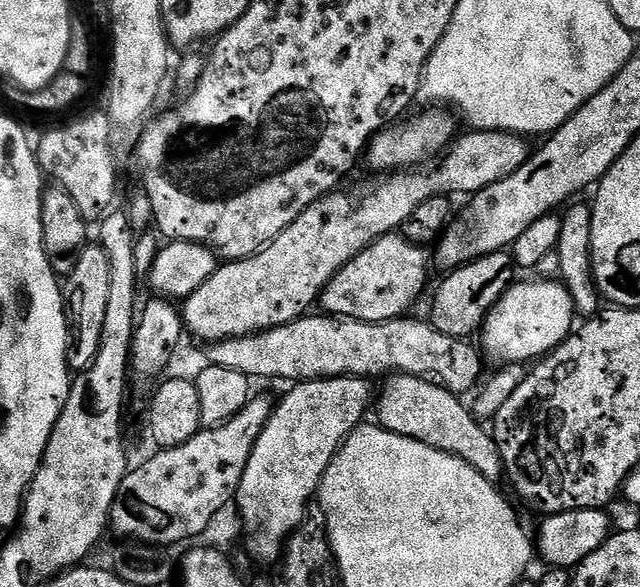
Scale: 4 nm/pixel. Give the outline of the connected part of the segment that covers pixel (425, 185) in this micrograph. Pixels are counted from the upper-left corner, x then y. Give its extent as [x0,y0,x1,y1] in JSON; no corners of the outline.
[181,129,529,345]

